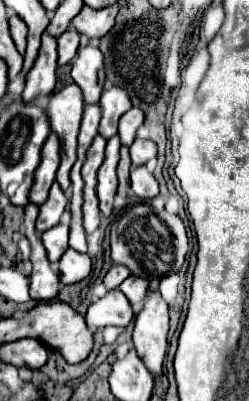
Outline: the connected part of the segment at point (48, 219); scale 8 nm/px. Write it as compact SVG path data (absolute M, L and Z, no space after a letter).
M54 181L48 199L40 205L40 215L38 215L38 221L36 221L38 235L60 223L60 217L62 217L66 205L68 205L68 199L64 197L60 185Z

